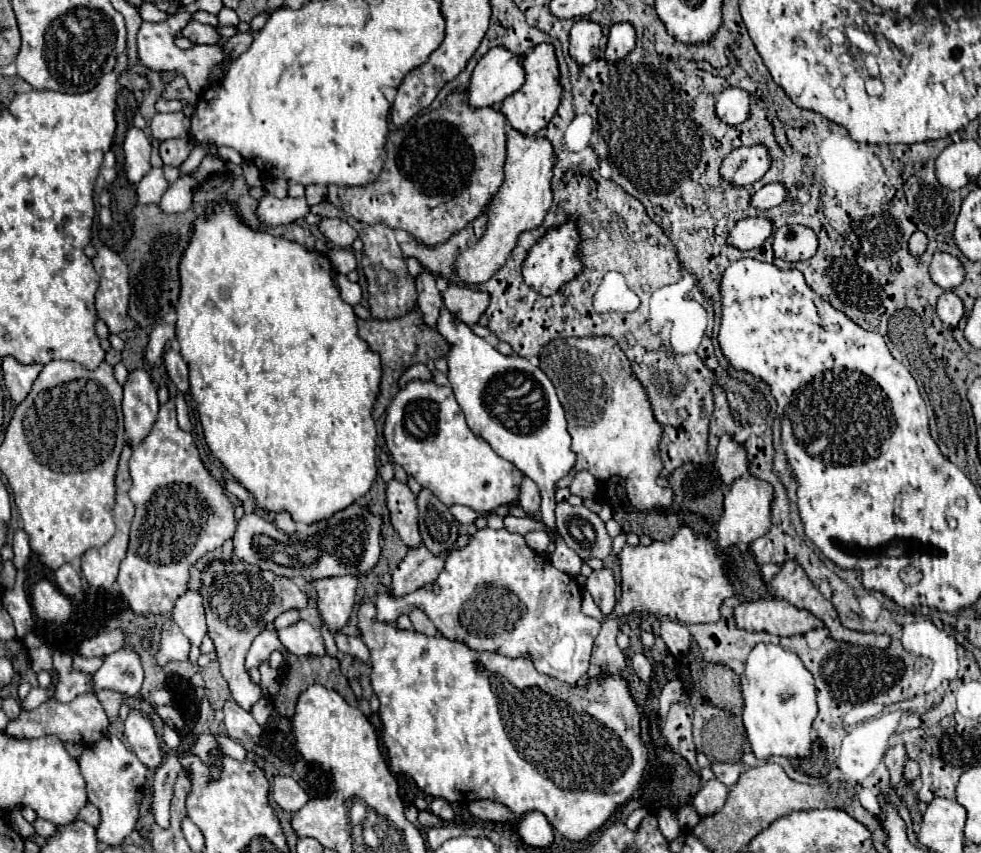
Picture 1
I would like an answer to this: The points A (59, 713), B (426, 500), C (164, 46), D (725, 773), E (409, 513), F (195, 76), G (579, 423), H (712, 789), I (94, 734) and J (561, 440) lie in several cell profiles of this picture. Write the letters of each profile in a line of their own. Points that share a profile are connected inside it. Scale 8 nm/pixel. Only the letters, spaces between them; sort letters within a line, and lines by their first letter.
A I
B
C F
D
E
G
H
J

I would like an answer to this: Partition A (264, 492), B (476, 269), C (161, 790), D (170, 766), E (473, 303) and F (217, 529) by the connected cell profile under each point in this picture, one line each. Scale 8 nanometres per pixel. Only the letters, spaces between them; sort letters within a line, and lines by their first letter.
A
B
C D
E
F

